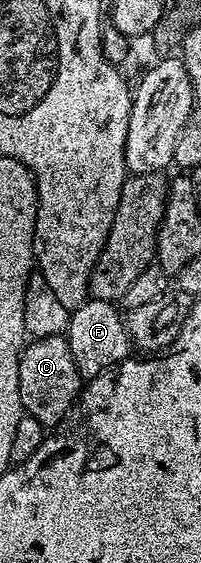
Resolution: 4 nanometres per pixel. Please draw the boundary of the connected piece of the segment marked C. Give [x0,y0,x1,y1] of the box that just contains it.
[19,336,83,427]

